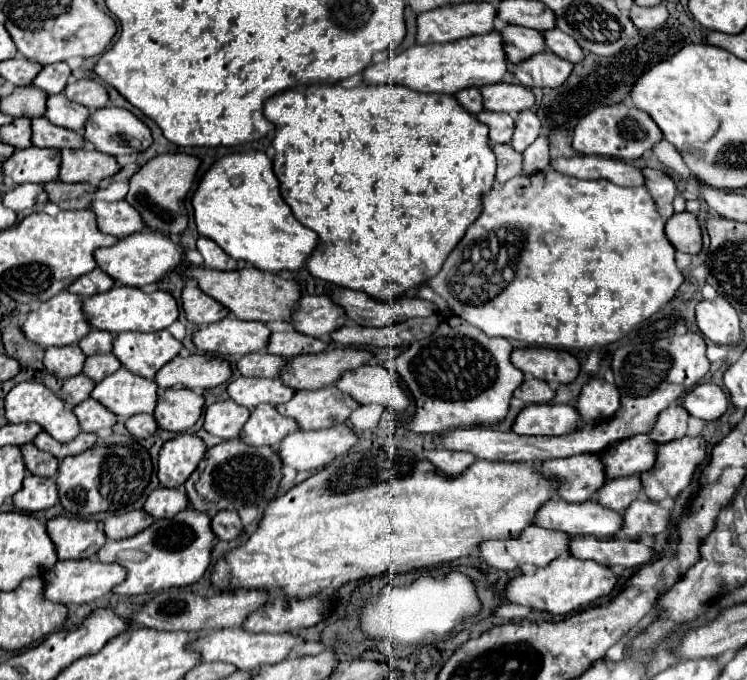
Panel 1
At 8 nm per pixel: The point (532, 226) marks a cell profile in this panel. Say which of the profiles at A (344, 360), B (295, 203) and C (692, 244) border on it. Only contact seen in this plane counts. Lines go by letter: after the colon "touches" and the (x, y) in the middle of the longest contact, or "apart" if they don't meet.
A: apart
B: touches (463, 235)
C: touches (666, 237)

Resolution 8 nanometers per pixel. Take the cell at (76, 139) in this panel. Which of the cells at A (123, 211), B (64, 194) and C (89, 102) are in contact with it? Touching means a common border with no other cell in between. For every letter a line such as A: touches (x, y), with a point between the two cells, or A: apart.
A: apart
B: apart
C: apart

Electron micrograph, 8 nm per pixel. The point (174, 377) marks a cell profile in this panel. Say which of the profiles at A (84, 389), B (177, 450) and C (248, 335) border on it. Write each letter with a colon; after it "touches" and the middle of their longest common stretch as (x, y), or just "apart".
A: apart
B: apart
C: touches (209, 354)

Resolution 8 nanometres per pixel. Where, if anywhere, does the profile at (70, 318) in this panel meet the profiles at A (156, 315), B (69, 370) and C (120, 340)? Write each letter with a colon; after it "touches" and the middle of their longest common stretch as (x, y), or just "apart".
A: touches (84, 315)
B: touches (61, 346)
C: apart

